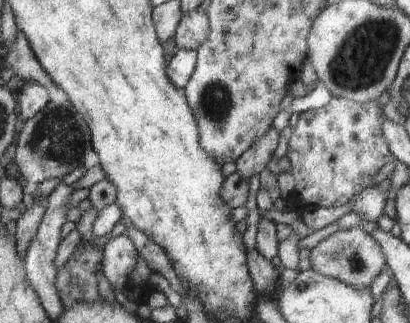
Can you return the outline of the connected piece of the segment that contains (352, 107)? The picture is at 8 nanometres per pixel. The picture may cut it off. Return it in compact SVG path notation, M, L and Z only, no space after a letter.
M334 96L324 106L301 113L285 154L291 162L290 173L293 175L292 191L288 197L283 198L288 209L302 214L322 206L338 208L360 193L360 188L369 187L386 160L392 160L392 153L382 134L382 117L384 112L377 100L359 103Z

